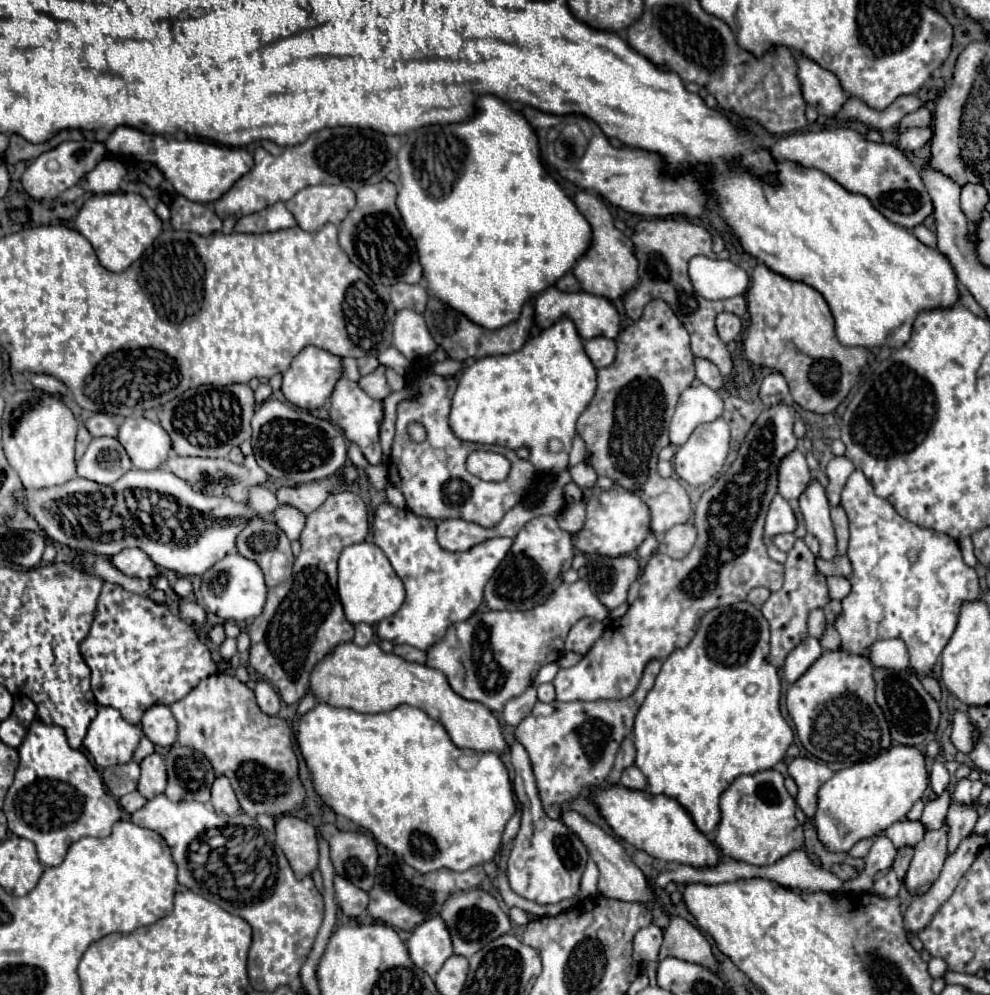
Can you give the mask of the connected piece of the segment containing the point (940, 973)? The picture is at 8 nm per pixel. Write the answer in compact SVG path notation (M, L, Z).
M931 958L931 960L929 960L929 974L931 974L933 978L943 978L947 972L949 972L947 962L943 962L941 958Z

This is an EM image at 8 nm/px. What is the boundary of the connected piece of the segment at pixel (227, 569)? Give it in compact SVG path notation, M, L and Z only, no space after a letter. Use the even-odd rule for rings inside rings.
M227 554L223 560L211 566L201 578L201 592L209 612L213 612L221 620L233 620L233 622L247 622L251 618L257 618L267 598L267 586L261 568L253 560L243 558L241 554ZM215 576L221 576L219 584L213 584Z

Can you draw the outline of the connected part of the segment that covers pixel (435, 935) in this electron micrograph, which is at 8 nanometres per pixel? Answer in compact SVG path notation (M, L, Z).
M439 916L429 918L427 922L419 924L413 930L411 938L407 940L407 948L415 966L425 970L431 978L435 978L443 962L449 956L453 956L451 936L447 932L445 922Z

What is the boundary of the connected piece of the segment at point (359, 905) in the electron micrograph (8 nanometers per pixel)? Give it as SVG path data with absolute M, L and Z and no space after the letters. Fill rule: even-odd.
M335 876L335 902L343 910L345 916L349 918L359 918L365 914L367 904L369 904L369 894L365 890L359 890L353 886L349 880Z

